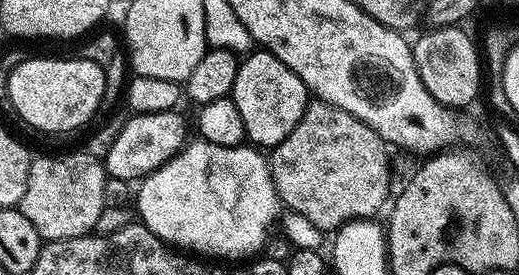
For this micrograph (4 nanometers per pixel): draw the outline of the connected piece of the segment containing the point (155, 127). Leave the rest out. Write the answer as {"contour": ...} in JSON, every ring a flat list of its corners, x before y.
{"contour":[[178,110,148,115,132,114,121,133,117,133,117,141,113,141,106,153,105,166,108,176,112,179,139,181,144,175,153,173,161,165,165,165,165,161,172,159,189,139,187,127,179,114]]}

